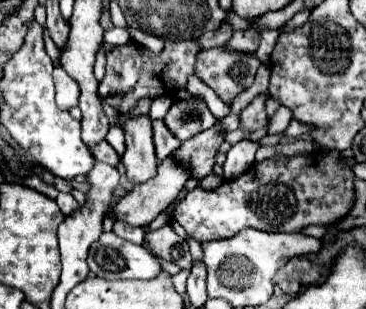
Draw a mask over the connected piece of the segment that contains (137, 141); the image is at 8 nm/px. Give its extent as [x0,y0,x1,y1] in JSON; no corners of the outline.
[121,115,157,183]

